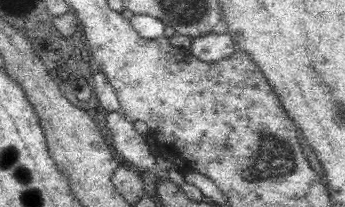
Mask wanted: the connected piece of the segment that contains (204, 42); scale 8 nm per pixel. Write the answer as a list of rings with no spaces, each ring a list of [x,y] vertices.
[[[213,32],[194,38],[189,49],[194,58],[206,63],[218,63],[230,57],[236,50],[236,44],[226,32]]]

